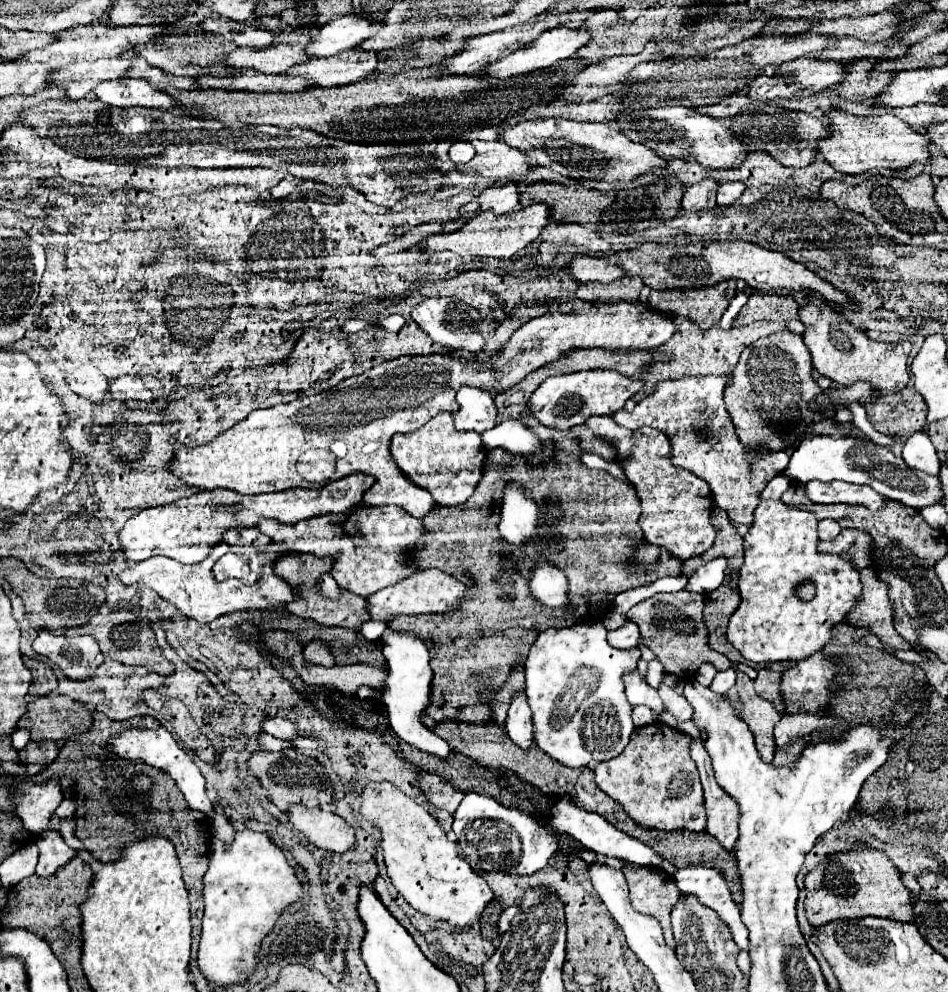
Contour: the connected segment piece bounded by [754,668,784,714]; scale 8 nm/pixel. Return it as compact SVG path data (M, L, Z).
M758 670L758 676L754 680L754 690L766 698L768 702L772 702L780 714L784 714L784 702L782 702L782 696L780 696L780 686L778 686L778 680L782 678L780 672L774 672L774 670Z

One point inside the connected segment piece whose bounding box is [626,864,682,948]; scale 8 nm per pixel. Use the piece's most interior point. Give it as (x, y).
(652, 892)

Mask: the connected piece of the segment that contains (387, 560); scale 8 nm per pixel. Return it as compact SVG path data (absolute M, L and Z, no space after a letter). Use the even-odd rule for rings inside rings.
M358 506L342 514L314 516L296 524L260 518L256 526L286 552L306 552L332 560L332 576L340 588L362 598L408 578L420 568L414 566L414 544L428 534L422 520L412 518L400 506Z

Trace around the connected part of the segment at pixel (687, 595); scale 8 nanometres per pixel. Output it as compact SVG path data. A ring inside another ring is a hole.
M664 592L656 594L652 598L642 600L634 608L628 610L626 618L638 624L640 634L648 642L648 648L656 654L656 658L664 664L664 672L672 674L684 682L690 682L694 674L698 672L702 662L710 662L716 666L716 670L726 670L732 666L732 662L718 654L716 650L710 650L706 638L706 626L702 622L702 608L704 608L704 596L696 592Z

